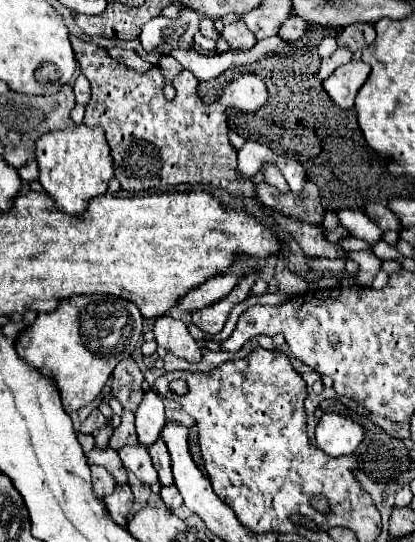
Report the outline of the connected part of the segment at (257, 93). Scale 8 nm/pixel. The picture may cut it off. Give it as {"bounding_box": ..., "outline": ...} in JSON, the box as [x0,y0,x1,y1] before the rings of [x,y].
{"bounding_box":[71,35,267,197],"outline":[[[71,35],[71,45],[75,49],[75,57],[79,63],[81,73],[89,79],[91,85],[91,99],[85,105],[85,119],[83,123],[87,127],[101,127],[105,131],[105,137],[111,145],[113,165],[115,165],[115,179],[121,183],[121,189],[139,195],[147,191],[167,189],[179,183],[199,183],[199,185],[213,185],[219,189],[225,189],[237,197],[253,197],[255,185],[249,181],[241,181],[237,177],[237,151],[231,147],[227,139],[227,109],[243,109],[247,113],[257,111],[267,101],[267,89],[265,81],[259,75],[245,73],[239,75],[235,81],[231,81],[225,89],[219,101],[207,105],[197,95],[197,79],[191,71],[181,71],[171,83],[175,85],[175,99],[167,99],[163,93],[165,79],[157,65],[153,65],[147,73],[137,73],[135,69],[117,63],[107,55],[105,49],[81,41],[79,37]]]}

